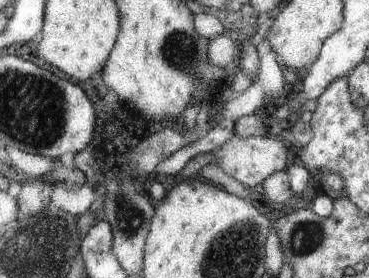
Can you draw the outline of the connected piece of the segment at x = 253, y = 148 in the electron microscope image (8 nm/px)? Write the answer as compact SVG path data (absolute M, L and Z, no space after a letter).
M232 135L225 144L214 150L215 160L213 164L215 167L220 167L223 173L226 173L228 177L233 178L244 187L255 187L258 184L263 183L264 179L268 179L276 172L287 170L292 163L292 156L290 150L282 141L276 136L264 136L264 137L238 137L238 135Z

